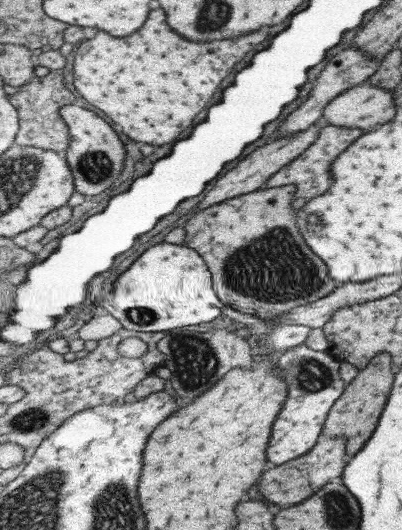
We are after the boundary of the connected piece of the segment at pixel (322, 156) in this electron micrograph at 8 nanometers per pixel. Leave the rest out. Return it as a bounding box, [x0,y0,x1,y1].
[265,125,366,200]

